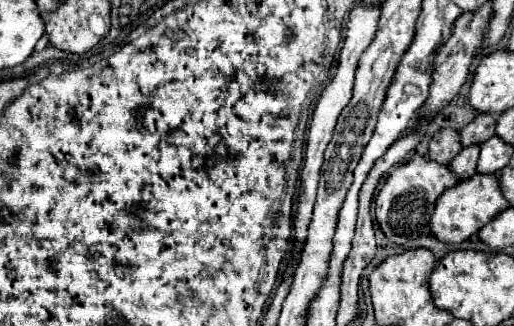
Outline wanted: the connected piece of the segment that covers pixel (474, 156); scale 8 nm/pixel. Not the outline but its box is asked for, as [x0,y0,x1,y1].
[449,145,479,179]

